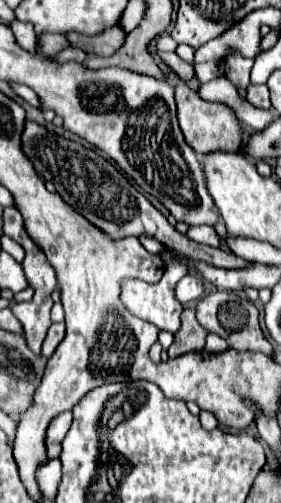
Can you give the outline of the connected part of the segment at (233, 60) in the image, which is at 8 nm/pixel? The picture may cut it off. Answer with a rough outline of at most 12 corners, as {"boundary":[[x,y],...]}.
{"boundary":[[226,55],[226,77],[236,87],[250,85],[252,61]]}

